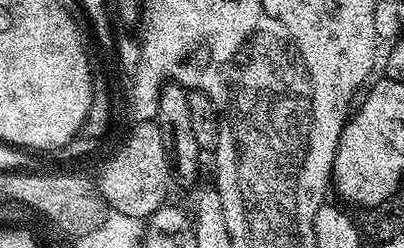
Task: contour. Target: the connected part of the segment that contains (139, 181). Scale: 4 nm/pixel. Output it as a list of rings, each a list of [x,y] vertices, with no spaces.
[[[156,121],[136,123],[132,130],[119,152],[105,168],[102,167],[97,178],[97,189],[110,209],[112,207],[119,215],[141,222],[166,203],[165,196],[173,174],[162,130]]]

